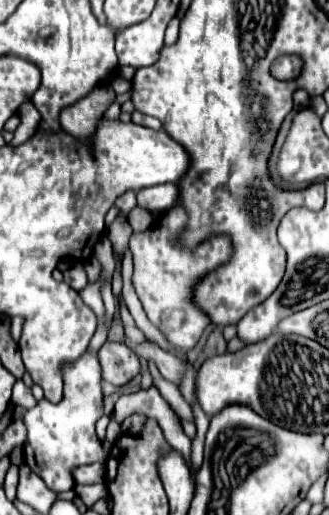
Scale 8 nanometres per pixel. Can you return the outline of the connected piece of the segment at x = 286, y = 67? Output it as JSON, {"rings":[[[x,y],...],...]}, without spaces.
{"rings":[[[281,55],[271,63],[271,75],[283,81],[291,81],[299,77],[303,71],[301,55]]]}

